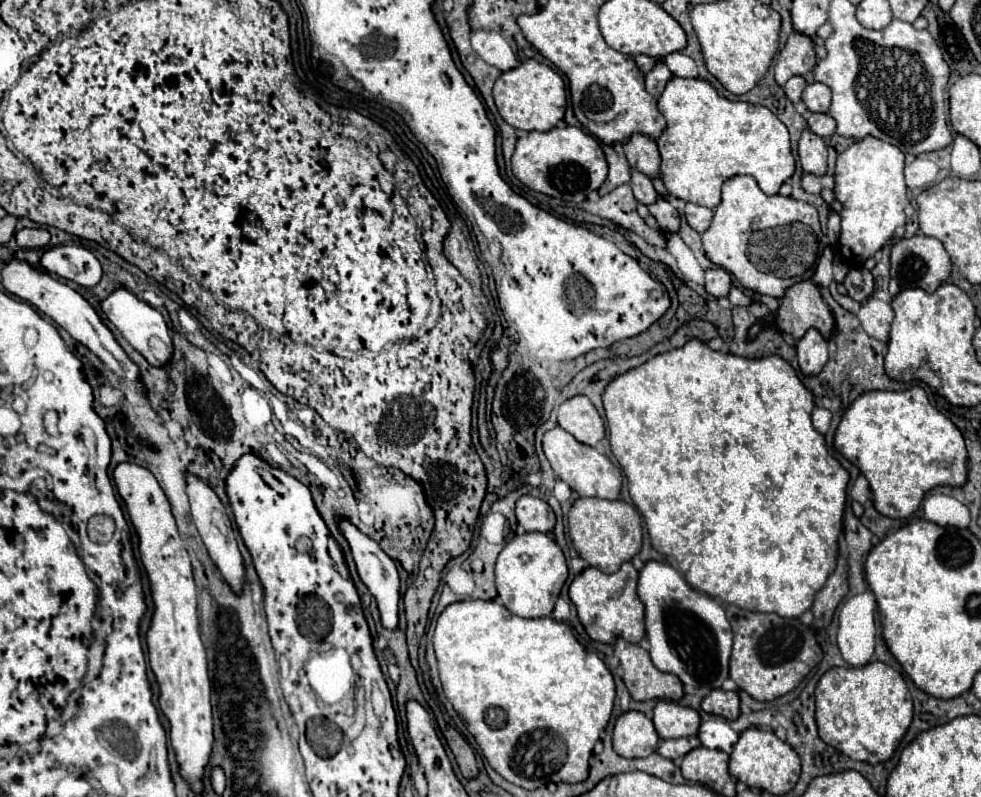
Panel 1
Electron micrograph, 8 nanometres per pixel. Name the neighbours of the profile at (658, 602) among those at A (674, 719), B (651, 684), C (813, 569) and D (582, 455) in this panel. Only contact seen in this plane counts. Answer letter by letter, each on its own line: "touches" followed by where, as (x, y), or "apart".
A: apart
B: touches (664, 670)
C: touches (695, 587)
D: apart

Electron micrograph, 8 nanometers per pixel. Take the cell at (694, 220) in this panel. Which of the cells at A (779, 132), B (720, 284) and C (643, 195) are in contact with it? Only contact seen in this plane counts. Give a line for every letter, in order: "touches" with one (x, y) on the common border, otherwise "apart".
A: touches (700, 204)
B: apart
C: apart

